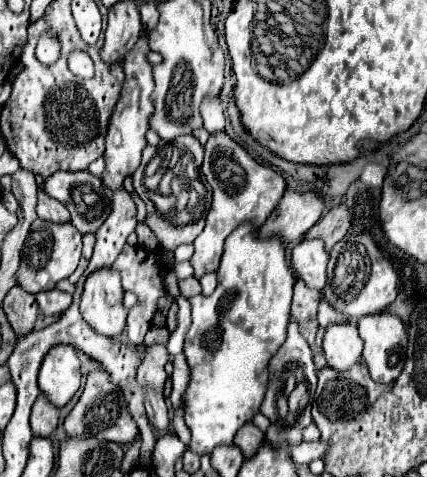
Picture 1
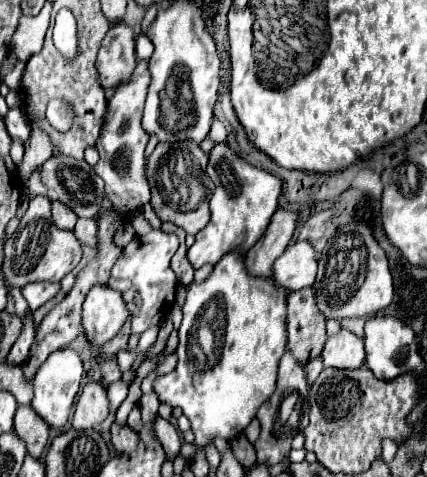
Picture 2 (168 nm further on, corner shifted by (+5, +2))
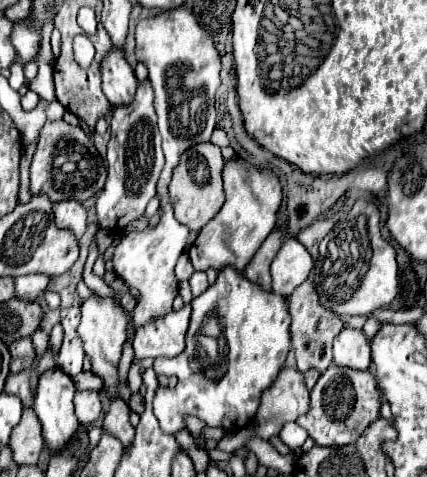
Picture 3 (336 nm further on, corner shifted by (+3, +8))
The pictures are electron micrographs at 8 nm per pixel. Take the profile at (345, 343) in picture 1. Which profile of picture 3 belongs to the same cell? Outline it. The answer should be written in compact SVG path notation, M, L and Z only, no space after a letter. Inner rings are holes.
M344 328L334 338L334 364L346 366L354 370L368 370L370 368L370 340L364 336L362 330Z

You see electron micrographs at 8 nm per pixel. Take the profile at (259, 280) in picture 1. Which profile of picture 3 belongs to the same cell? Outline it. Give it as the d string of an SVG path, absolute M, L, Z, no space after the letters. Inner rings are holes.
M228 266L220 268L216 282L210 284L206 292L196 296L190 306L192 318L186 332L184 352L174 358L154 360L154 370L158 376L178 378L174 388L158 388L154 398L154 416L158 418L160 428L168 434L176 434L184 426L182 416L186 414L200 418L206 426L222 426L228 432L236 432L254 418L260 404L260 394L270 388L270 384L274 384L290 350L290 314L286 298L262 290L258 284L236 272L236 268Z

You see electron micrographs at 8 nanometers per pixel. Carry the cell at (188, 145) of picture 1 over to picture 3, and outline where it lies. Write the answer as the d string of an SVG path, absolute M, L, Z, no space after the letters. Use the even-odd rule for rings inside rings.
M204 142L204 144L196 144L194 148L194 154L200 154L206 164L208 164L208 170L210 170L210 178L206 184L198 186L194 184L192 176L190 176L189 169L189 159L190 154L184 154L180 160L180 163L173 170L172 180L170 180L170 186L168 186L168 196L170 196L170 202L172 202L172 208L174 208L174 214L176 218L188 226L191 231L200 232L200 228L210 222L218 210L222 208L224 204L224 190L222 190L222 164L224 164L224 158L220 154L220 148L210 144L210 142Z

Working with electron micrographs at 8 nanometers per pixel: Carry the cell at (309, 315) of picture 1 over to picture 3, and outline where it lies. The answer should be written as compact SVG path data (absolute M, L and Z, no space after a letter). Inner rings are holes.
M306 280L304 284L300 284L288 298L288 308L290 308L290 316L292 316L292 324L290 324L290 336L292 336L292 348L296 352L296 362L298 362L298 370L306 372L310 368L316 368L318 372L324 372L330 364L332 364L332 340L334 336L338 336L338 332L344 328L342 320L326 310L316 294L316 288L312 284L312 280Z

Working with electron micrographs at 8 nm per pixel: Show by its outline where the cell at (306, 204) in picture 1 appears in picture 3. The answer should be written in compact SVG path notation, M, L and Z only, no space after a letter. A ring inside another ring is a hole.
M276 230L276 232L270 232L268 238L262 242L262 246L258 248L256 256L252 258L252 262L246 266L244 270L244 276L250 280L250 282L256 282L258 286L262 286L264 290L270 290L270 264L276 256L276 252L280 250L282 246L282 240L284 240L284 234L282 230Z

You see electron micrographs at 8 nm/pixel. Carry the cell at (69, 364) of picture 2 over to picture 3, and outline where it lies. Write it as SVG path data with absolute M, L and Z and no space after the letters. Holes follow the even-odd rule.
M58 366L52 370L46 370L38 380L38 394L34 400L34 412L36 412L38 420L42 422L44 440L52 452L58 452L58 448L62 448L62 444L66 444L66 440L70 440L70 436L74 436L74 432L78 428L78 420L74 416L74 396L76 394L78 394L76 384Z

